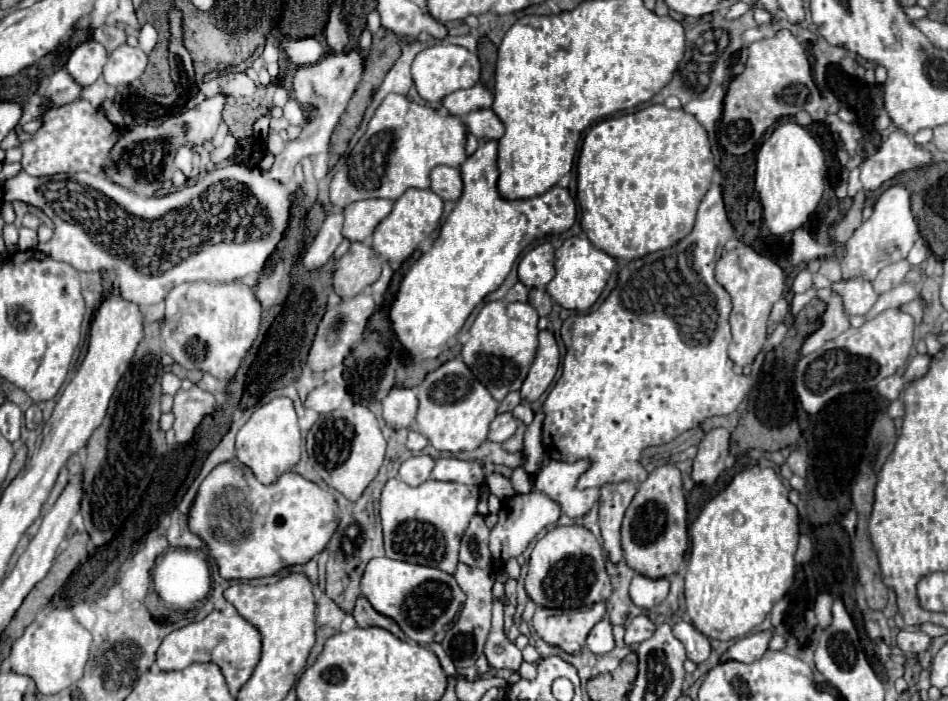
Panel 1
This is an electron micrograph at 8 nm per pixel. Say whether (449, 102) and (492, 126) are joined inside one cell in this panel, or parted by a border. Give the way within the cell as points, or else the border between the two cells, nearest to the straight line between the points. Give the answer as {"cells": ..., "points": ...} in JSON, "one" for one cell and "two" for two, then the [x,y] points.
{"cells":"two","points":[[463,118],[466,115],[469,115],[472,111],[477,111],[478,109],[492,108]]}

